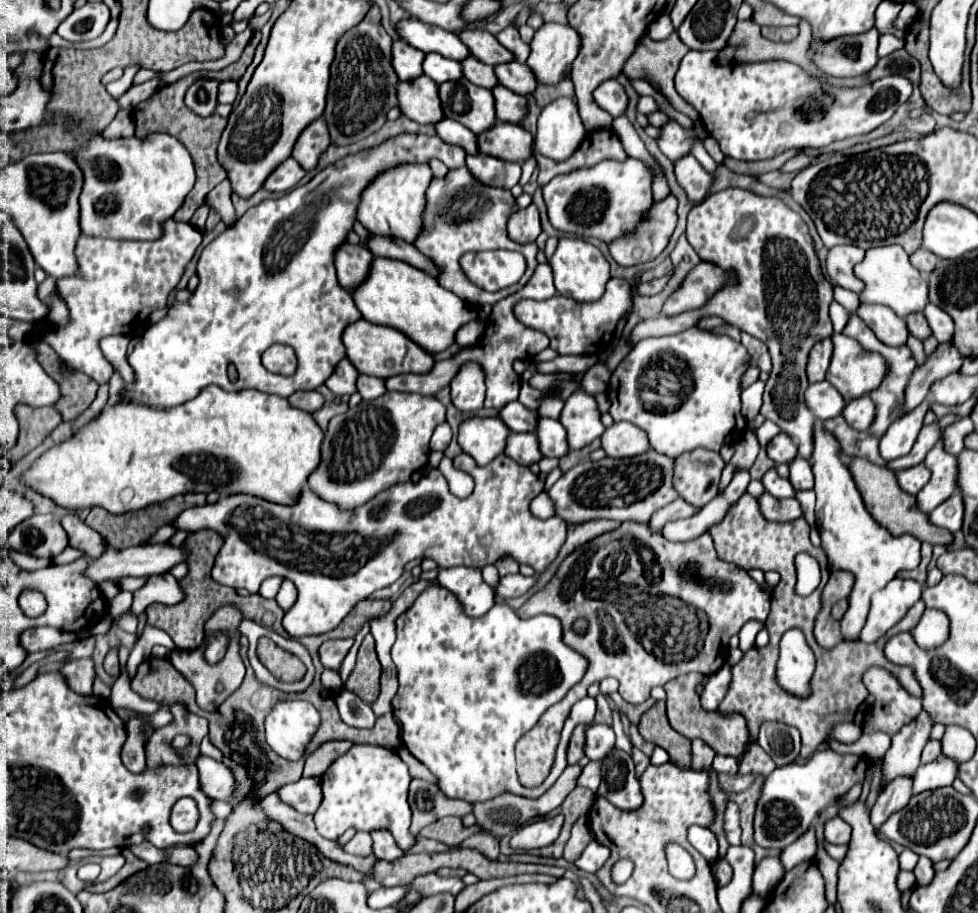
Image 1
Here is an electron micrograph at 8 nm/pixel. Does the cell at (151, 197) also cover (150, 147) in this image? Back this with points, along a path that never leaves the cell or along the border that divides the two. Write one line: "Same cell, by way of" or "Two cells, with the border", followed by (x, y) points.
Same cell, by way of (151, 172)

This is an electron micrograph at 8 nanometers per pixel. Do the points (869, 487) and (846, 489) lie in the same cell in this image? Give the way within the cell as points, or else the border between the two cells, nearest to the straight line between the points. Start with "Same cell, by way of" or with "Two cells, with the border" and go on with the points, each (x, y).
Two cells, with the border (848, 463), (864, 505), (868, 513), (874, 518), (874, 521), (883, 528), (886, 528), (892, 535), (910, 534), (921, 542)

